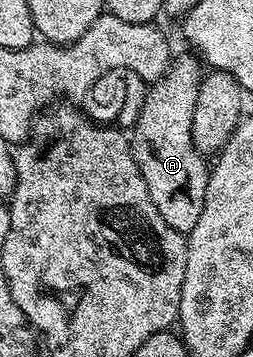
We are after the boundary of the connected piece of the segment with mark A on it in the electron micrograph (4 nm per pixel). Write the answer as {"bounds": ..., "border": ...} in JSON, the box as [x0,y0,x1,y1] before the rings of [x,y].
{"bounds":[131,53,211,236],"border":[[[192,53],[189,54],[174,57],[168,63],[165,78],[146,89],[139,120],[131,127],[133,159],[139,164],[147,192],[151,192],[151,204],[159,208],[159,216],[163,216],[171,228],[186,236],[193,231],[195,224],[199,224],[211,169],[206,155],[197,150],[192,139],[192,120],[203,66]]]}

